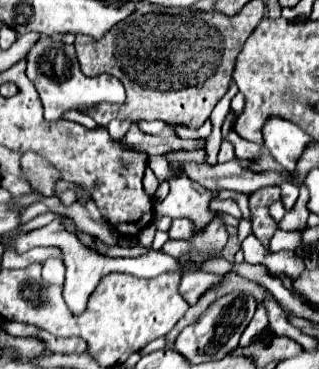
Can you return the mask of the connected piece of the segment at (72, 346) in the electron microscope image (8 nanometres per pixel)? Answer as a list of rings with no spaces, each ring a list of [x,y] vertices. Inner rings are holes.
[[[47,331],[35,333],[35,339],[43,341],[47,349],[51,349],[53,353],[85,353],[87,351],[87,343],[79,337],[53,337]]]

